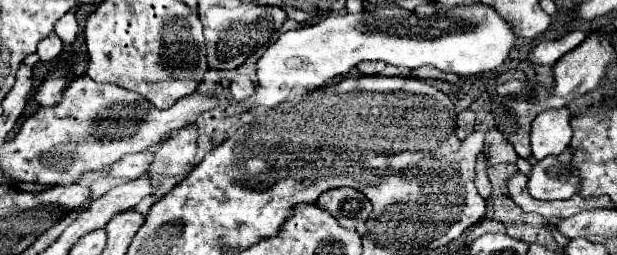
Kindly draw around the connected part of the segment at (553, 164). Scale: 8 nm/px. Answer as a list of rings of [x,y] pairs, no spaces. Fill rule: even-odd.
[[[572,149],[556,157],[546,157],[532,165],[528,173],[528,193],[534,199],[570,199],[580,189],[580,179],[572,173]]]

